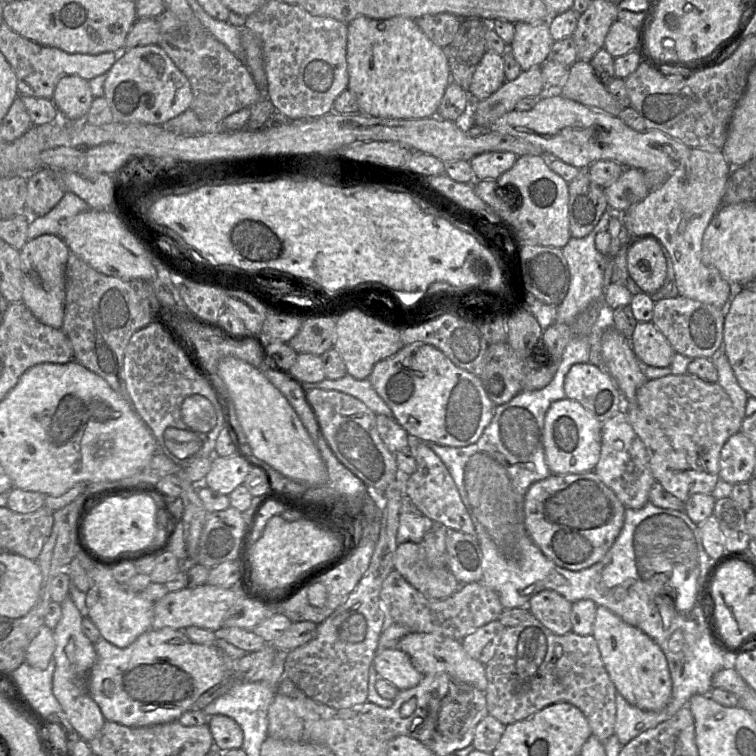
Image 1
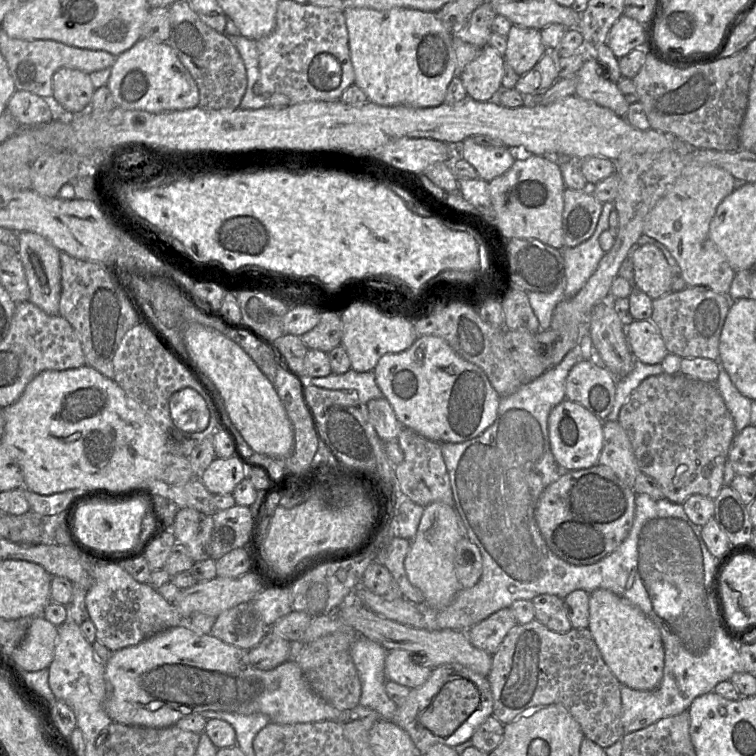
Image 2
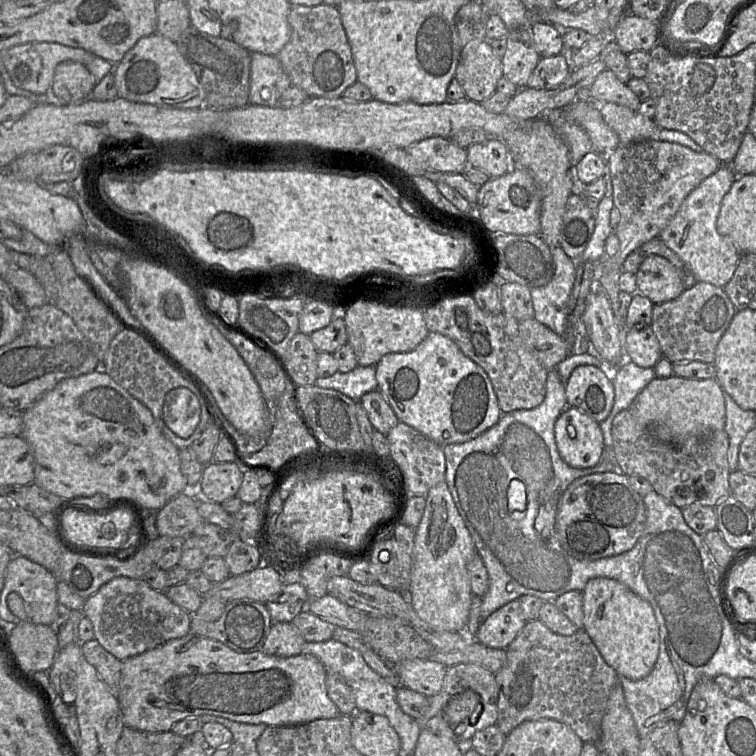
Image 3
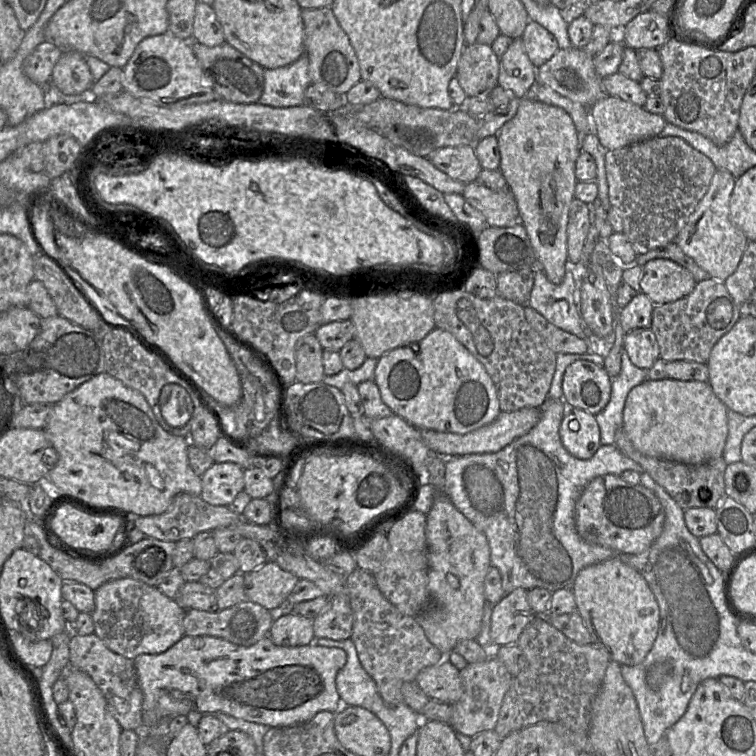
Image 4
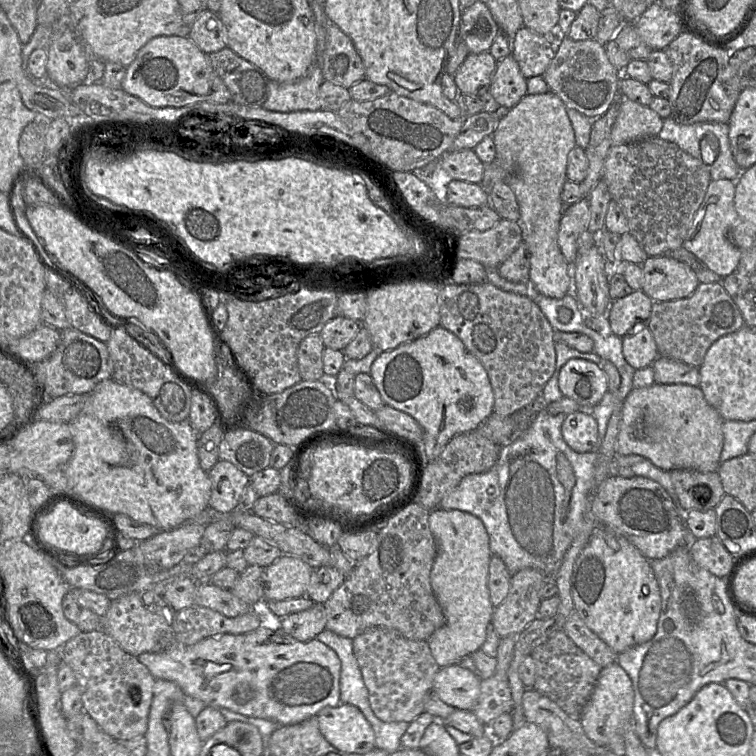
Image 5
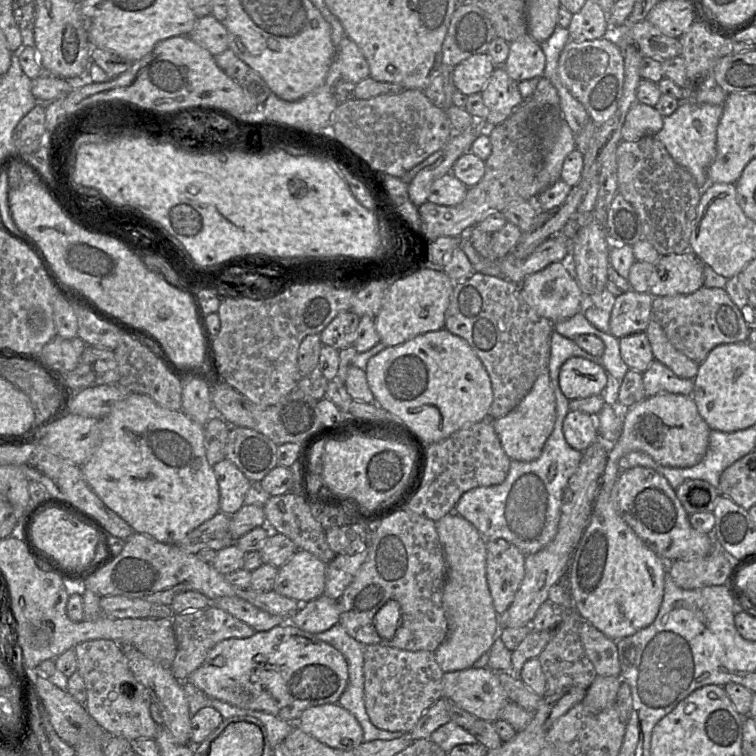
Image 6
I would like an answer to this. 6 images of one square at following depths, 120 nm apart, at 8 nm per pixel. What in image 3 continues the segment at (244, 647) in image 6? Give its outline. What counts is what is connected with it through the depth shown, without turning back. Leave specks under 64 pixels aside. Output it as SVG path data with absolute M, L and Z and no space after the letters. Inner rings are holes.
M189 633L122 661L118 701L124 726L147 733L168 732L176 722L204 714L248 724L295 726L341 714L328 696L326 675L322 662L311 654L277 657L263 651L239 653L220 641Z

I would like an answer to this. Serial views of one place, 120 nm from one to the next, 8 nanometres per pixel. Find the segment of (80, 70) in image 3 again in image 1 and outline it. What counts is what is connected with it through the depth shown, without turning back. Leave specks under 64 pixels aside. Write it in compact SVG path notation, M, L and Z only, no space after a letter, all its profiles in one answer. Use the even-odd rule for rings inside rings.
M77 75L61 78L52 97L56 109L67 121L84 121L93 100L89 81Z

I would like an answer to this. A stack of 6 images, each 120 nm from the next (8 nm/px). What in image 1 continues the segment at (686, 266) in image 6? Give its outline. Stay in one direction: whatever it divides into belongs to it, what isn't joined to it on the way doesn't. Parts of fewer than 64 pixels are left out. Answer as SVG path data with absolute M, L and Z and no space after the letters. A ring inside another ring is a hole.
M644 236L627 248L627 270L643 293L651 295L663 285L667 265L654 236Z

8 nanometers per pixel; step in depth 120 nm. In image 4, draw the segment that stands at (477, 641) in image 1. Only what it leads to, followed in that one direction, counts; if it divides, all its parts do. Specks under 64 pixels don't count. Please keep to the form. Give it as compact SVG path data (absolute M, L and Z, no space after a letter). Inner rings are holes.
M517 588L494 606L490 631L493 646L517 645L525 628L537 616L529 605L528 591Z

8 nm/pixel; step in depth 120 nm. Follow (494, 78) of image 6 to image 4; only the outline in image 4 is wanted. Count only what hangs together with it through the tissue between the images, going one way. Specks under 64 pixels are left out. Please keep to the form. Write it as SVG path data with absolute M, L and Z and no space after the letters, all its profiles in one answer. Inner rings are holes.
M521 38L511 41L499 58L498 85L512 94L524 98L537 81L536 69L529 60Z

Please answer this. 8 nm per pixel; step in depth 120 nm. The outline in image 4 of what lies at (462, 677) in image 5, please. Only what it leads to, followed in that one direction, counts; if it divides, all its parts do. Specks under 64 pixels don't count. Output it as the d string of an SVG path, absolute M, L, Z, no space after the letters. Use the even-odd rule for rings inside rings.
M447 659L419 672L415 682L430 699L456 703L463 694L460 671Z

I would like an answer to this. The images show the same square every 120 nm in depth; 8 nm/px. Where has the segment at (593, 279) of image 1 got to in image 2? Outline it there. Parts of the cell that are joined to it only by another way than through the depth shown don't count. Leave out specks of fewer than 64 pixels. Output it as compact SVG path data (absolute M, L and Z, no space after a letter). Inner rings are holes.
M614 203L603 204L595 231L588 240L575 247L558 249L565 268L564 298L574 297L597 269L605 254L600 247L599 237L602 232L609 229L609 215L613 209Z

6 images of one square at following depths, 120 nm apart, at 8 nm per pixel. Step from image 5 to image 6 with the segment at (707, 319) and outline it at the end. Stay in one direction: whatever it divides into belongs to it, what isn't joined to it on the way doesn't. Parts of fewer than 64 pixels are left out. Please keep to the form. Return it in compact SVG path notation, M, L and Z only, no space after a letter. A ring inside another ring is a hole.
M705 286L689 295L654 297L652 319L662 327L677 350L699 365L720 344L747 342L751 331L725 289Z

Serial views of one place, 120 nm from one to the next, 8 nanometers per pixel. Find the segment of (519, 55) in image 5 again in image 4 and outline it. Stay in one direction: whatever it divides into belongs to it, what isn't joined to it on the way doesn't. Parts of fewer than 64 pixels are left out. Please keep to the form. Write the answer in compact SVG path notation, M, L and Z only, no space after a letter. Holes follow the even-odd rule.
M528 22L521 40L525 52L535 68L549 61L559 50L556 38L537 22Z

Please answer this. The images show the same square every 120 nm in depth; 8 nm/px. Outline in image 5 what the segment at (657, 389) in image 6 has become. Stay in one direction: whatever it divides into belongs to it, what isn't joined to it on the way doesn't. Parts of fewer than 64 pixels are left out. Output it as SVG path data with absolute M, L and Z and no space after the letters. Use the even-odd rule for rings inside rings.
M658 356L652 363L654 381L658 384L686 384L699 386L699 367L681 361Z

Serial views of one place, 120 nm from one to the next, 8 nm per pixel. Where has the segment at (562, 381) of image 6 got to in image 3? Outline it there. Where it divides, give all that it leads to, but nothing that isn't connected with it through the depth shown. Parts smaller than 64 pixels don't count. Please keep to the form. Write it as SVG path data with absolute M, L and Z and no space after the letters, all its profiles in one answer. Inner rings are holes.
M593 365L576 367L565 384L567 406L584 411L598 423L610 414L614 385L603 370Z

